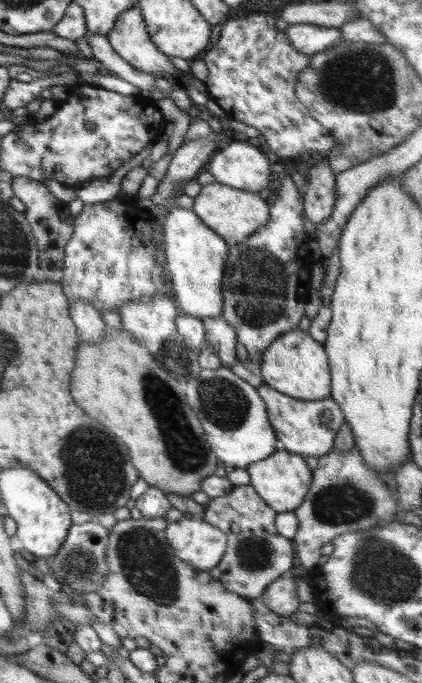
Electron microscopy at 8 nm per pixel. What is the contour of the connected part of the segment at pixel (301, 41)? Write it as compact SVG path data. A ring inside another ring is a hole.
M293 24L283 30L298 52L308 56L322 52L343 38L337 28L318 26L317 24Z

